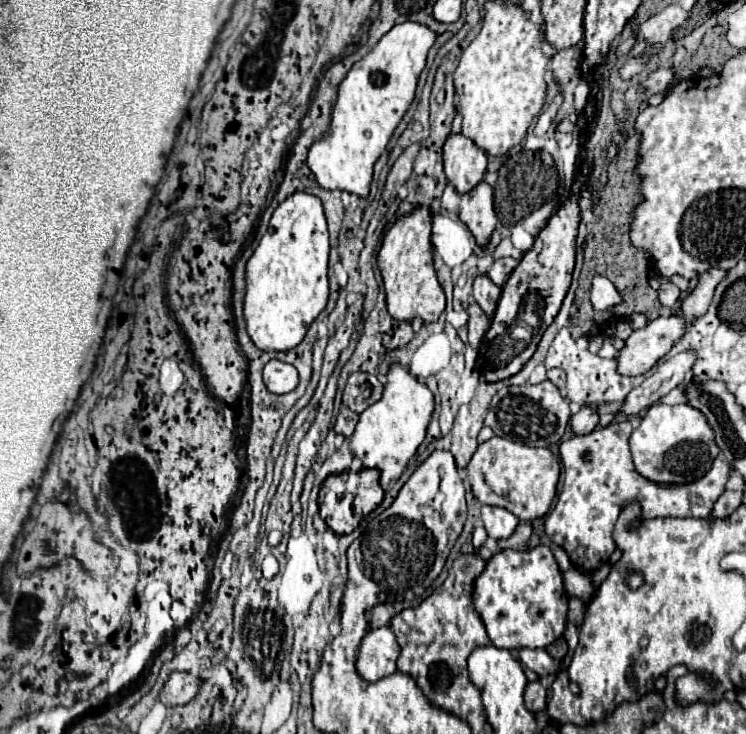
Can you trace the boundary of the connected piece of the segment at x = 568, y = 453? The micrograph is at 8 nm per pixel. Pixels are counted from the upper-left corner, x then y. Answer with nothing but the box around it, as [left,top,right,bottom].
[544,421,730,571]

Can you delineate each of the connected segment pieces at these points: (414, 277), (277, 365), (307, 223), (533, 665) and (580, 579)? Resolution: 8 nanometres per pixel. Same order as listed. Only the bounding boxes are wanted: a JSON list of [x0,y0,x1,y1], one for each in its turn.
[[378,207,444,321],[264,359,298,395],[244,193,328,351],[520,649,552,677],[564,567,596,603]]

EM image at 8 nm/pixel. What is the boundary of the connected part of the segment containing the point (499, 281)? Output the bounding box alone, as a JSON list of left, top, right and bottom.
[488,257,518,285]

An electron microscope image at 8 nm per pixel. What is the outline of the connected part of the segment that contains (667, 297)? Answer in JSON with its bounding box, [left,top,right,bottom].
[658,281,680,307]

